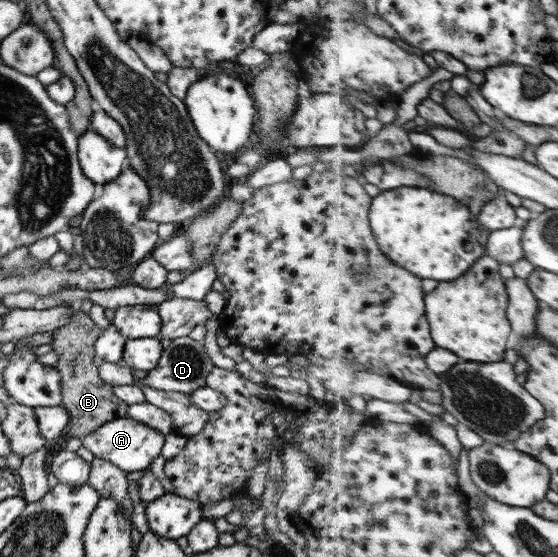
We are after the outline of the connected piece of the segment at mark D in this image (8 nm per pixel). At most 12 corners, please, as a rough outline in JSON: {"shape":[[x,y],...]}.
{"shape":[[203,342],[164,343],[140,385],[191,393],[213,368]]}

